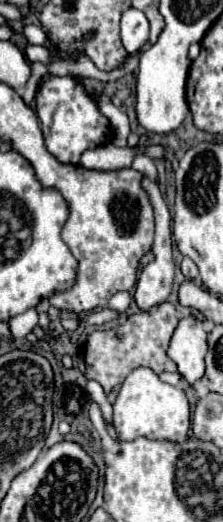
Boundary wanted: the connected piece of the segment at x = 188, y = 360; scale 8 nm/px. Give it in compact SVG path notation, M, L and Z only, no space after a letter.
M195 317L181 319L167 355L177 363L179 375L193 387L205 375L205 353L207 353L207 333L203 323Z

